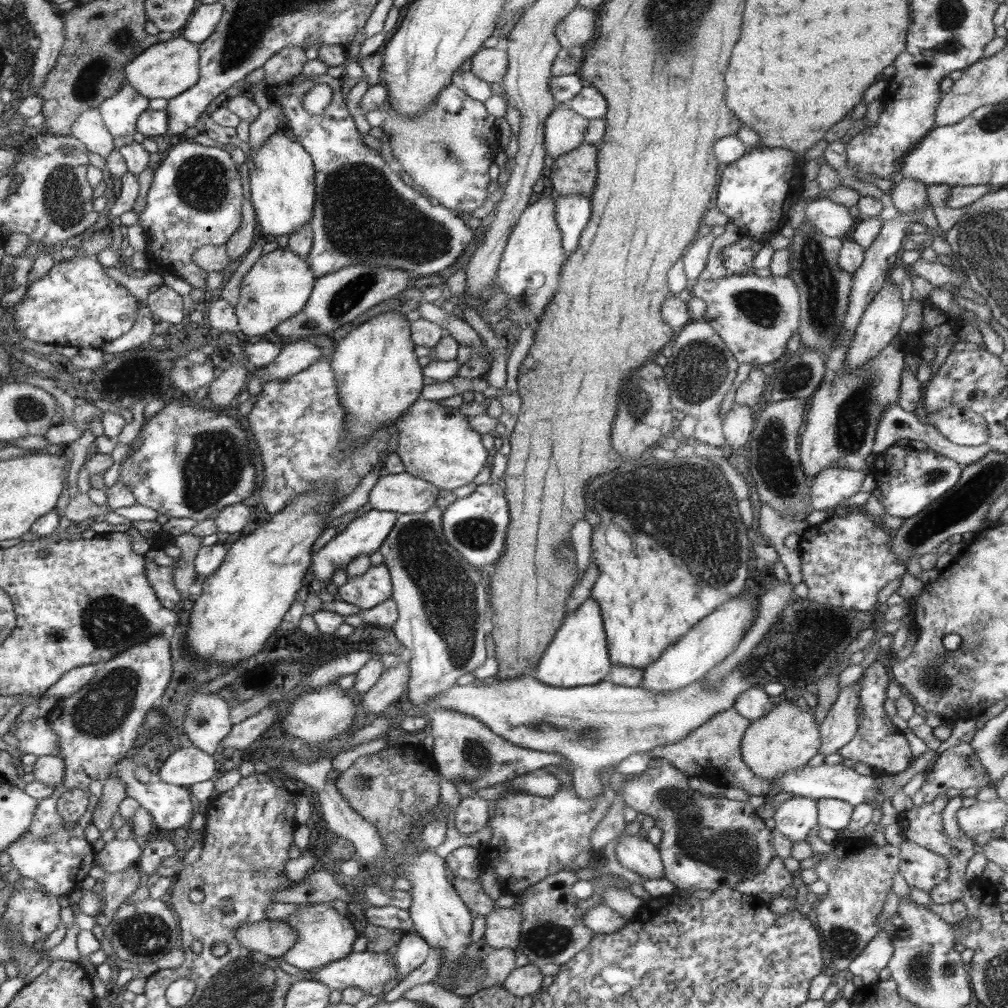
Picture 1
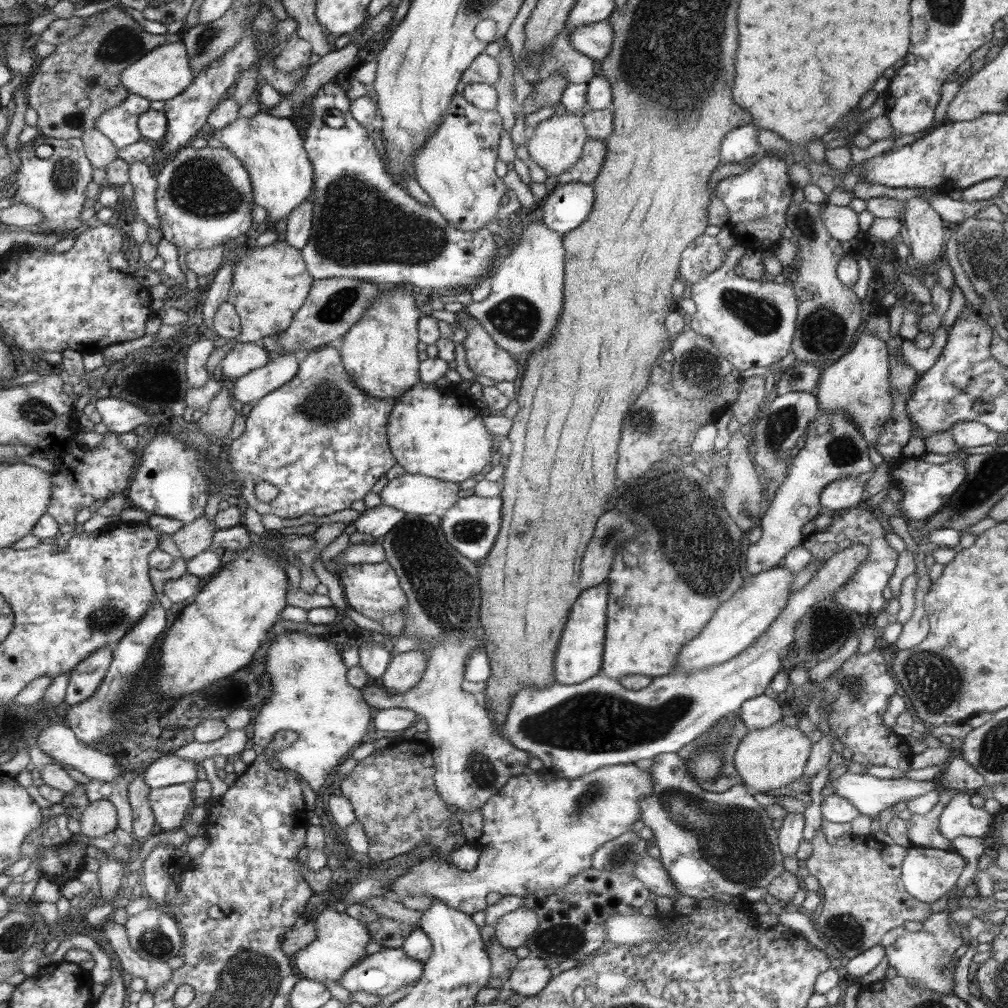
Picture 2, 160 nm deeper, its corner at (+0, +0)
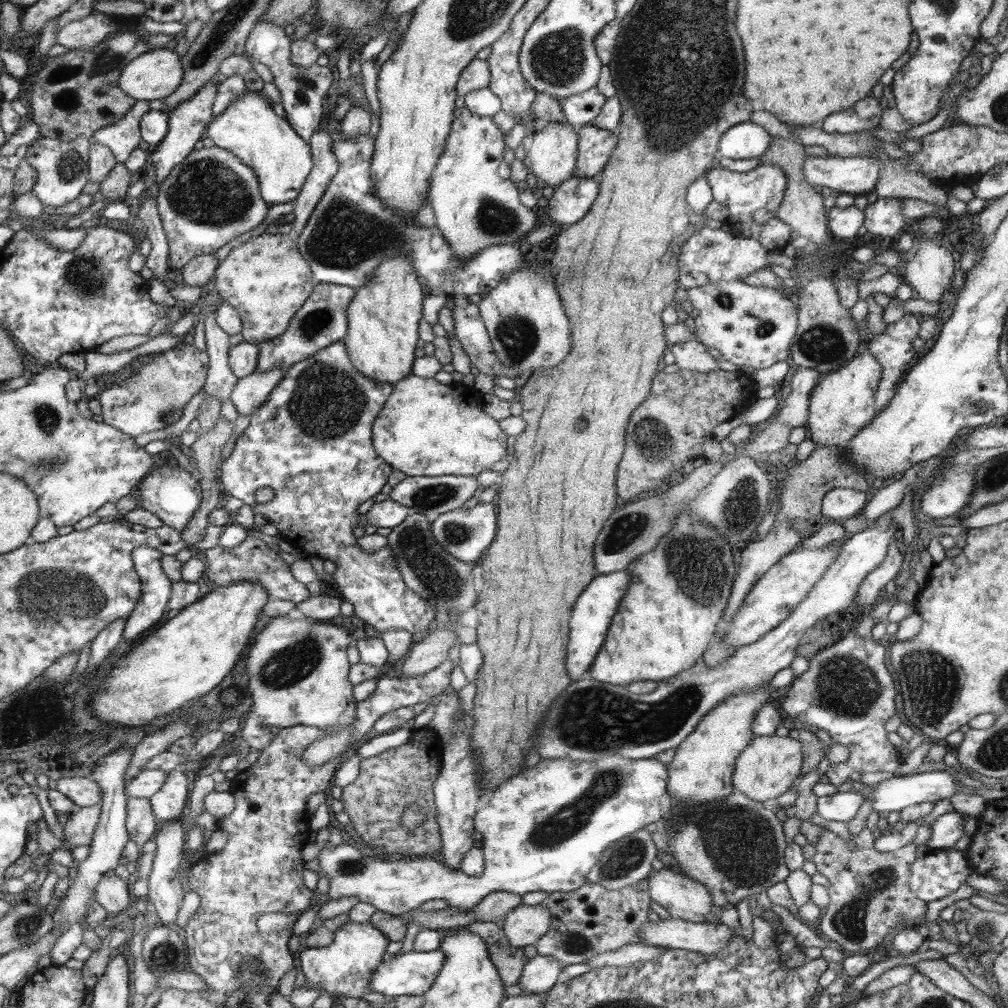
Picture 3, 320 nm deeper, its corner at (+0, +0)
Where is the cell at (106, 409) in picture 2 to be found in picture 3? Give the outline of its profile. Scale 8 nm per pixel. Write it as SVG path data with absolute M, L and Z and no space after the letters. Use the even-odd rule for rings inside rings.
M194 343L146 356L132 376L98 392L103 422L133 439L175 425L195 394L203 390L208 363L206 351L198 350Z

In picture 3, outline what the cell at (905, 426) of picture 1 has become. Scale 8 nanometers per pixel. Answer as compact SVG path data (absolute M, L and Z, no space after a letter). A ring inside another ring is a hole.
M866 349L864 353L856 356L841 366L838 370L821 375L817 388L812 389L808 405L807 437L820 447L834 447L848 444L860 430L868 427L877 414L875 407L875 390L882 378L882 367L874 354Z

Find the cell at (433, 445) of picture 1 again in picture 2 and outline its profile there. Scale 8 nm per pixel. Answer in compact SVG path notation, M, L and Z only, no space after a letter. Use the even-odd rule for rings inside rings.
M418 382L414 388L407 390L402 397L395 398L395 406L391 410L388 422L388 436L391 452L398 460L398 465L408 474L421 474L429 478L438 478L444 482L461 483L470 476L485 472L494 452L492 442L494 434L488 430L484 418L480 416L482 409L460 404L460 396L452 396L452 392L444 394L442 388L436 388L435 383Z

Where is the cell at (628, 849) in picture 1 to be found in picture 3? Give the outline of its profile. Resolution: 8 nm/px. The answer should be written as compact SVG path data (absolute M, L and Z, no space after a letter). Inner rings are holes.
M664 867L649 874L649 894L652 900L664 907L671 918L694 923L708 923L710 913L716 913L712 908L712 898L708 894L709 890L700 882L686 876L684 873L673 872Z

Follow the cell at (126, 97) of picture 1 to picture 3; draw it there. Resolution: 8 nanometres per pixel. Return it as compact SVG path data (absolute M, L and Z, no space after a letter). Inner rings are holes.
M136 100L131 112L110 126L105 126L94 134L93 142L110 149L117 162L126 162L132 150L142 142L140 127L144 114L150 112L149 101Z

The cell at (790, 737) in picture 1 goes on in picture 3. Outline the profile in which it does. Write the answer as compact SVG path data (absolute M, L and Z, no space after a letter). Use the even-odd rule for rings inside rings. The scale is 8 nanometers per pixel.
M776 734L755 735L755 738L752 738L736 759L732 777L733 788L756 802L766 802L770 798L778 798L796 784L801 774L802 763L802 743L798 740L789 736L780 737Z

